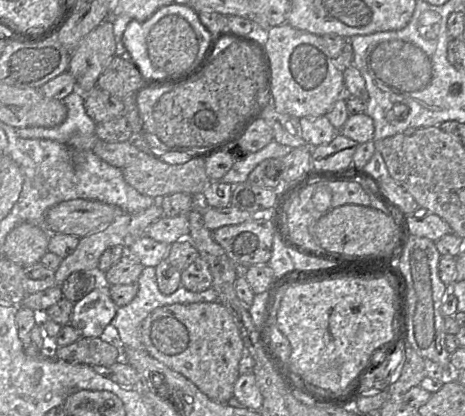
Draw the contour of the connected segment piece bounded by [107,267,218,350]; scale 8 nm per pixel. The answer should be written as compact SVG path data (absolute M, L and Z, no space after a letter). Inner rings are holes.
M144 267L137 281L137 294L127 305L118 307L116 315L111 322L111 333L108 337L114 337L114 340L122 348L132 348L135 350L144 350L140 341L140 325L146 317L155 309L172 304L190 304L197 302L215 302L217 293L211 287L202 292L191 292L182 285L175 292L169 295L163 294L157 285L155 267Z

